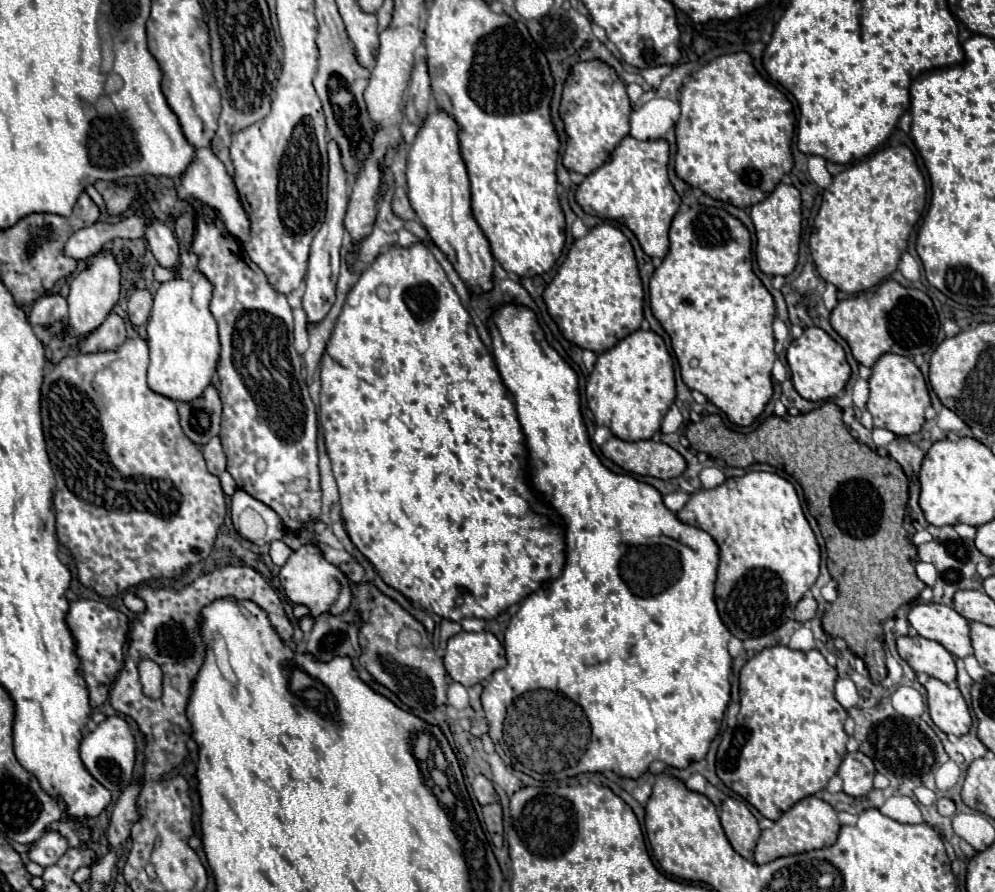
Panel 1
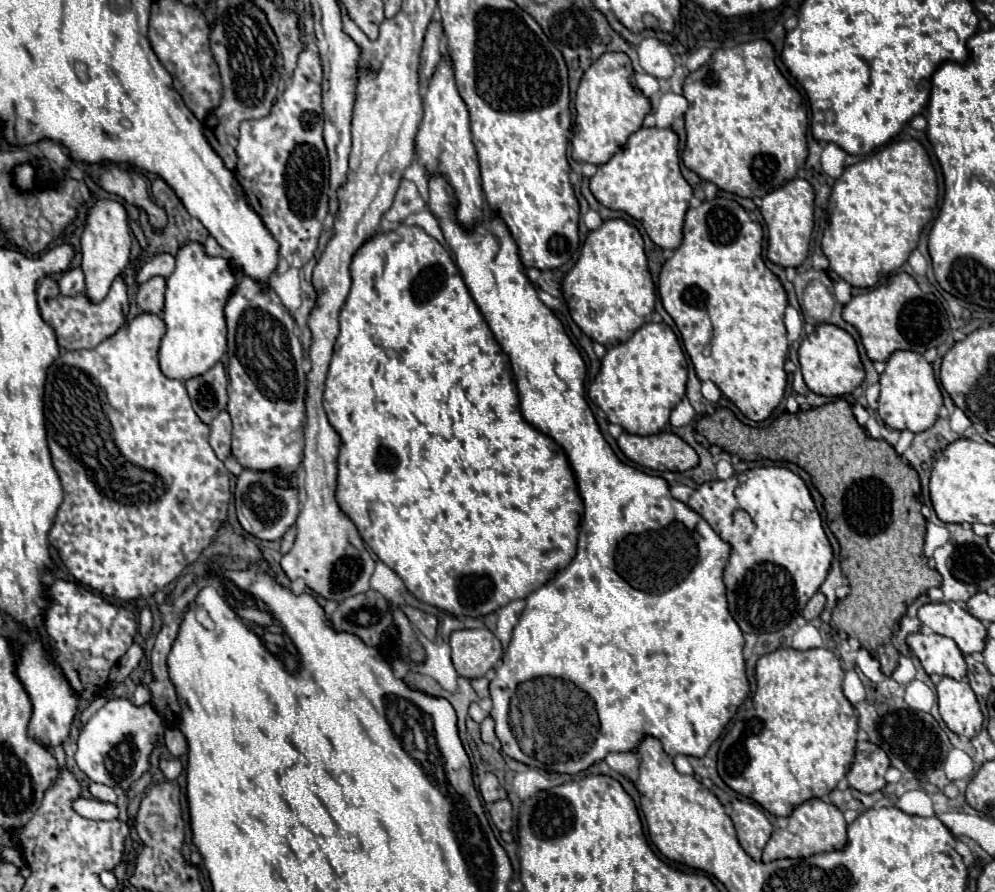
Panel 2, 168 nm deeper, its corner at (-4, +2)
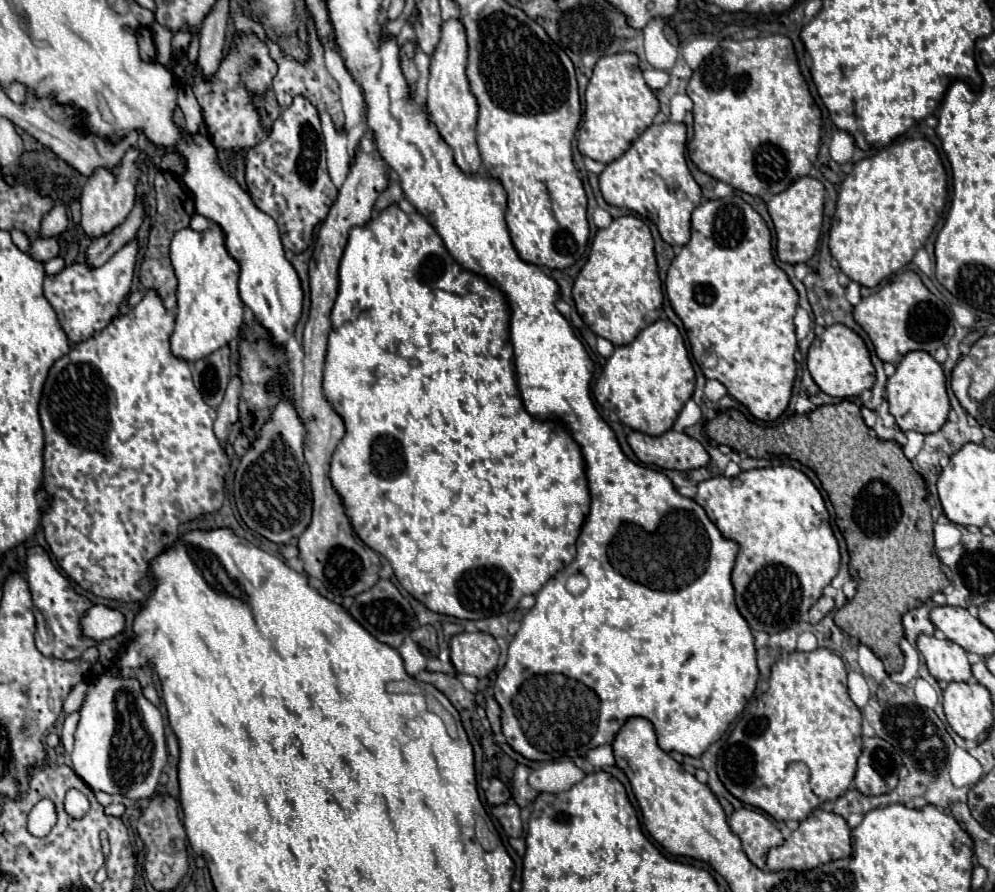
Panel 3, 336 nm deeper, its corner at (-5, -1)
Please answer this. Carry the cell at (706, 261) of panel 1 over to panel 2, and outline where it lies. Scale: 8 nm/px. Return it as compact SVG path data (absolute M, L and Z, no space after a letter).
M714 198L712 202L702 202L698 208L690 208L686 212L686 220L684 220L682 244L676 248L674 256L664 262L664 266L660 270L658 294L660 294L660 300L664 304L664 310L672 316L672 320L676 322L676 326L680 330L686 354L690 356L690 360L694 364L694 370L696 370L696 376L700 378L700 382L706 382L706 380L714 382L720 388L720 392L728 400L732 400L746 418L750 418L754 422L766 420L772 414L772 410L778 406L778 402L782 400L784 388L786 388L784 360L786 360L786 352L788 352L788 340L786 340L786 328L784 328L784 310L788 306L788 300L786 300L786 292L784 292L780 280L762 262L762 226L752 222L748 212L740 204L736 204L734 200L728 200L728 198Z

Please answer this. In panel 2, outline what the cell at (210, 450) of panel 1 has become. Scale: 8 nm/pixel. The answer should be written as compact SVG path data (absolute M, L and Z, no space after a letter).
M220 412L220 416L210 424L210 446L220 460L226 460L230 456L230 434L232 434L230 416L228 412Z

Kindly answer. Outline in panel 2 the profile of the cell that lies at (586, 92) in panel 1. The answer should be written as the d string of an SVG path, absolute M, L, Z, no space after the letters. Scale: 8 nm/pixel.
M606 52L582 76L576 98L576 122L572 136L572 158L576 162L604 164L634 134L650 112L650 100L636 88L630 58L624 52Z

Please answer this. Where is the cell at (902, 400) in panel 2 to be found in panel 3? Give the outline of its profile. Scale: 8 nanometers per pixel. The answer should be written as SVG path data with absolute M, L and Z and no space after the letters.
M911 351L897 365L895 375L891 375L887 381L887 401L891 415L895 417L897 425L903 431L911 431L911 429L919 433L939 431L951 411L943 367L927 351Z

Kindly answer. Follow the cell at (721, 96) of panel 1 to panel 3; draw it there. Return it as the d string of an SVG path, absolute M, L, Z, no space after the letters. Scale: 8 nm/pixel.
M767 35L743 41L723 39L699 69L693 71L687 95L693 99L695 117L695 135L687 149L691 161L703 173L757 197L781 193L793 181L809 175L821 147L823 117L801 75L797 53L789 37Z

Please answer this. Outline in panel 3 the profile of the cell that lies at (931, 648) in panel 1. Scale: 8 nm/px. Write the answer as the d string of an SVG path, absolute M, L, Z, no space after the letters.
M919 635L917 649L925 657L929 673L937 681L971 681L971 665L967 661L967 651L949 641L949 639L937 639L933 635Z

